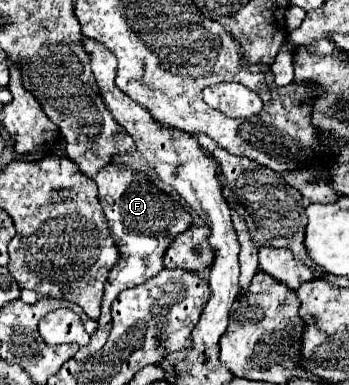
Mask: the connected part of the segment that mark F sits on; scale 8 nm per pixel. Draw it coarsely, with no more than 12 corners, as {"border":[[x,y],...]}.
{"border":[[107,165],[93,181],[119,263],[99,327],[77,361],[111,331],[111,303],[163,269],[189,213],[147,173]]}

